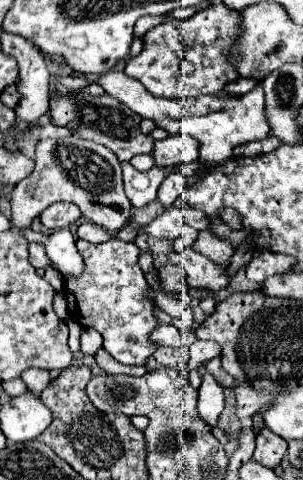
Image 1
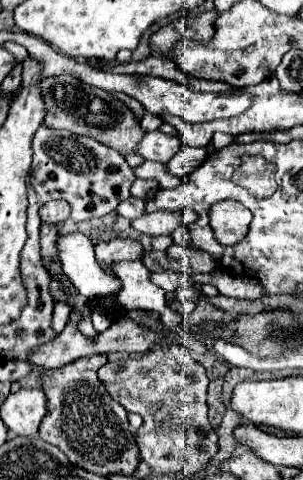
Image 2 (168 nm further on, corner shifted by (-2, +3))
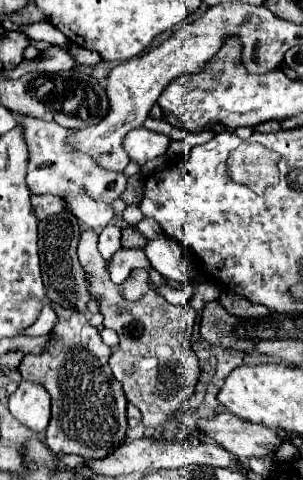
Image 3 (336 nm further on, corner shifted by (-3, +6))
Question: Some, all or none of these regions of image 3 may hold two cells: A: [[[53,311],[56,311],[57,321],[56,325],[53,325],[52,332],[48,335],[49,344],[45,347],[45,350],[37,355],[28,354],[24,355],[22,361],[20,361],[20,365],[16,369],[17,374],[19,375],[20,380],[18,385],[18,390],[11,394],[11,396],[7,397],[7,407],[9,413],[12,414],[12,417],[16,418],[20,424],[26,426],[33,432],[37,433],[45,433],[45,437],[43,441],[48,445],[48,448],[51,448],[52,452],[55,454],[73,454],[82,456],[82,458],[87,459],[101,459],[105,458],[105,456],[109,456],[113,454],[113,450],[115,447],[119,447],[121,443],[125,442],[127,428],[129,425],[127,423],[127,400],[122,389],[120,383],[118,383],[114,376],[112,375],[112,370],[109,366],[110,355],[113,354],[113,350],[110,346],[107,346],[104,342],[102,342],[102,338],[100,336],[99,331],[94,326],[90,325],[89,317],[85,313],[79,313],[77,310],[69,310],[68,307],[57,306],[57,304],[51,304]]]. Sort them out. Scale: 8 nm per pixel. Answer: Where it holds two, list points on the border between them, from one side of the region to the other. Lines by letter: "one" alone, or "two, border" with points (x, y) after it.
A: two, border (20, 379), (23, 378), (39, 383), (49, 395), (50, 417), (44, 430), (45, 432)

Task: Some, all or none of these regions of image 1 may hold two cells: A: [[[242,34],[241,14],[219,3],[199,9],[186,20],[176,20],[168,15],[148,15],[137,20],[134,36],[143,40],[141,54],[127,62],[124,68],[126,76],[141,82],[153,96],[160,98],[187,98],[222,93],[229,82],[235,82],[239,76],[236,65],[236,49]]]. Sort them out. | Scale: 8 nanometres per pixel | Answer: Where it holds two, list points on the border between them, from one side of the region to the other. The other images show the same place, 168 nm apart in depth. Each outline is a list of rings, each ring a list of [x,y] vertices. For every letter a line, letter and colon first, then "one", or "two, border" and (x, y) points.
A: two, border (171, 18), (151, 28), (142, 37), (143, 39)

